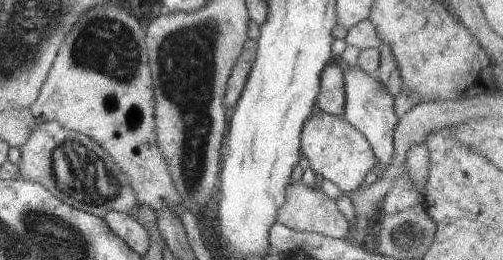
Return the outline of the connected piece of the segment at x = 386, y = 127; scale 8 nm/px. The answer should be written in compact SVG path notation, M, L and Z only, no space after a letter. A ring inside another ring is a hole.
M357 65L342 71L344 76L345 102L343 117L349 124L360 130L369 141L379 164L377 172L384 172L394 153L394 130L398 117L393 109L394 98L376 77L363 72Z

